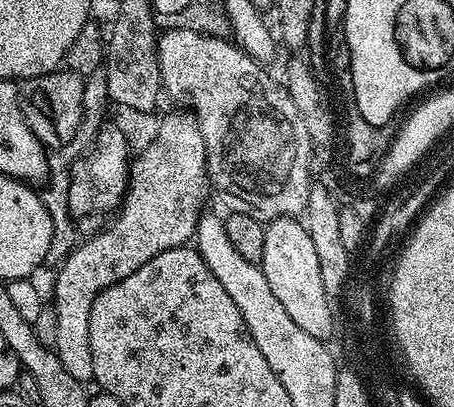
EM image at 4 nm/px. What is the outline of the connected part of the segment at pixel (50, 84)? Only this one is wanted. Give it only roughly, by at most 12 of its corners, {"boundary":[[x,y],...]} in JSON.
{"boundary":[[68,70],[22,80],[21,113],[46,149],[77,136],[85,80]]}

